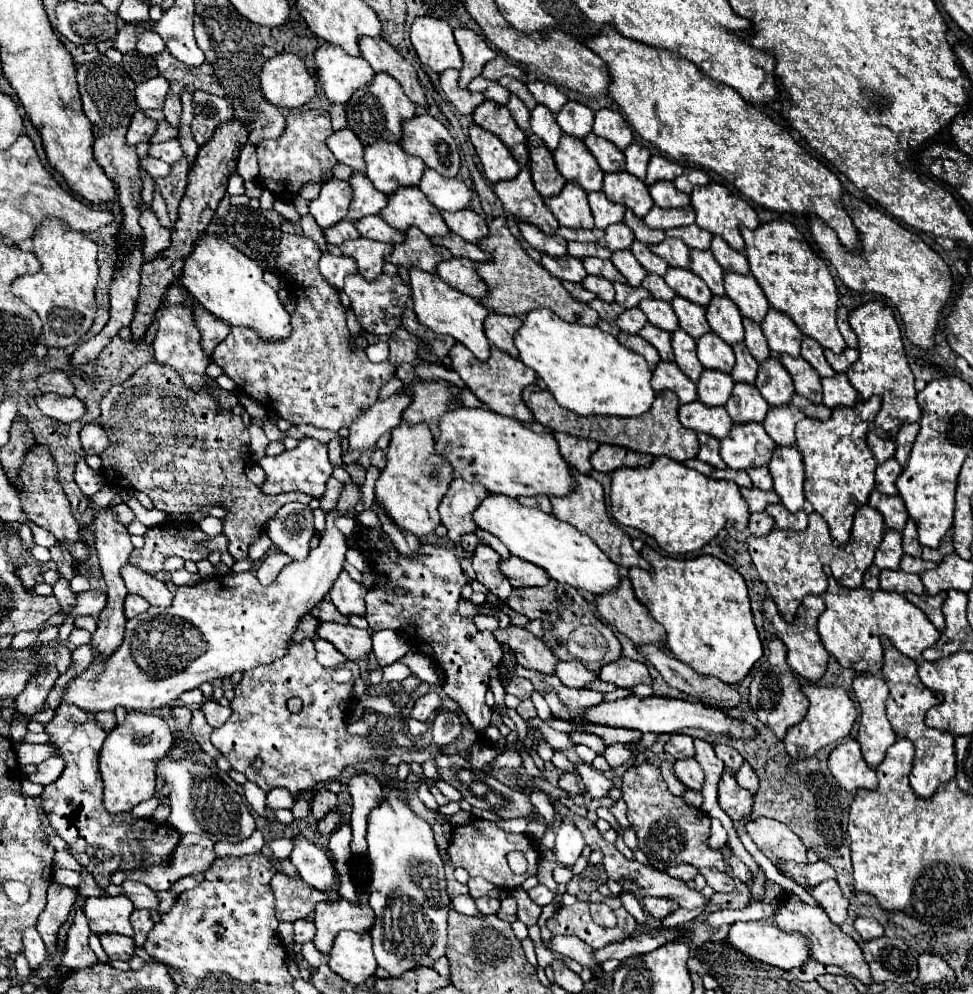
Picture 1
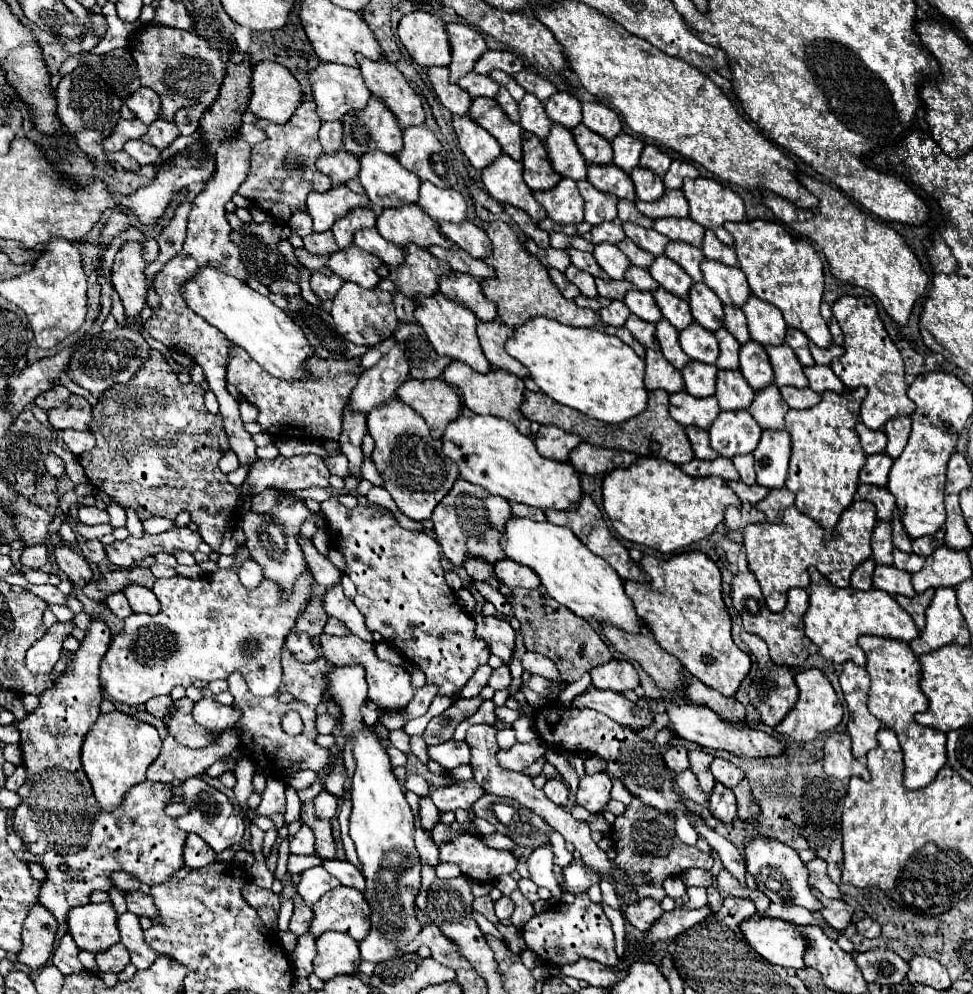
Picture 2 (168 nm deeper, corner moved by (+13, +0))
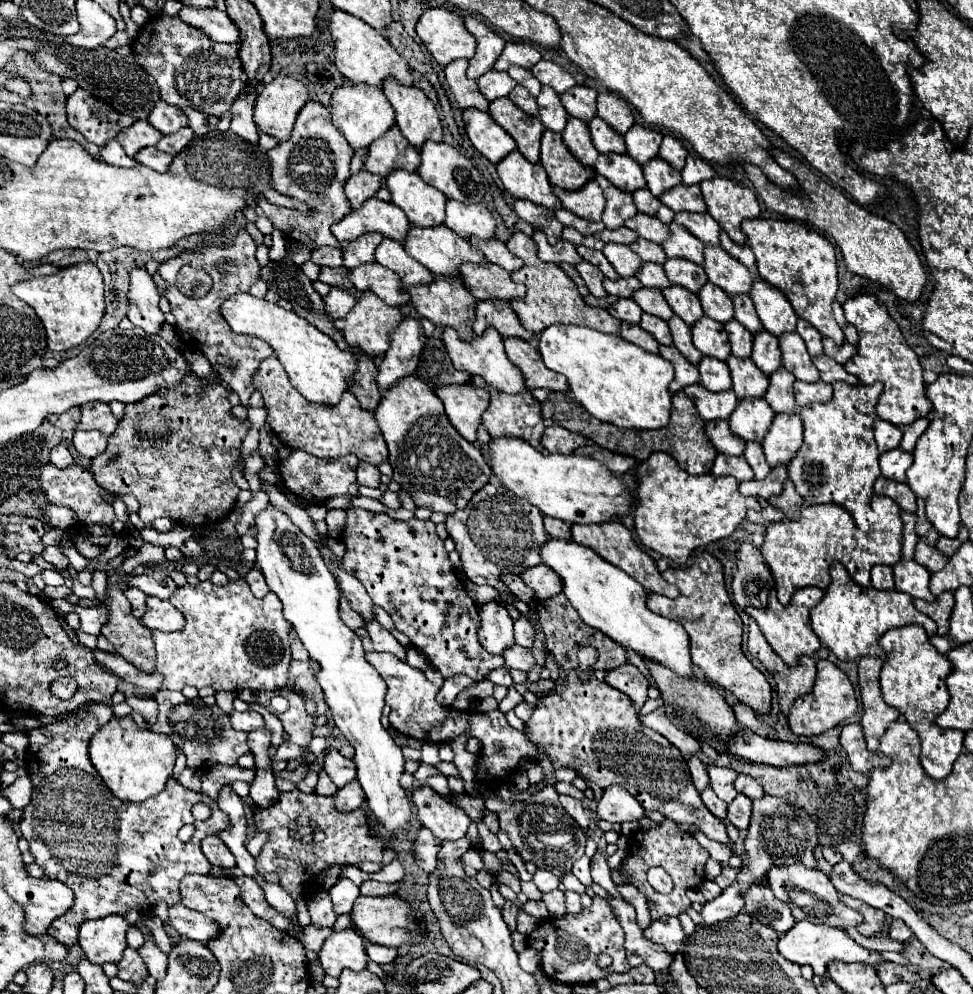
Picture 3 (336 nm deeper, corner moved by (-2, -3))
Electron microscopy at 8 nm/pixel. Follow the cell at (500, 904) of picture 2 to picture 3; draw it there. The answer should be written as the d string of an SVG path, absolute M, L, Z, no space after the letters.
M538 900L538 902L526 902L526 904L524 904L524 910L526 910L530 916L538 918L538 920L546 920L546 918L548 918L548 910L546 910L546 904L544 904L542 900Z

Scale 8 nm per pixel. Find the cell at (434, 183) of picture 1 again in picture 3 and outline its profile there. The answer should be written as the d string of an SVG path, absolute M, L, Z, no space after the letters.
M448 200L444 224L462 238L476 236L476 238L482 238L482 240L490 240L490 238L494 238L494 232L496 232L496 220L484 204L462 204L462 202L456 202L456 200Z

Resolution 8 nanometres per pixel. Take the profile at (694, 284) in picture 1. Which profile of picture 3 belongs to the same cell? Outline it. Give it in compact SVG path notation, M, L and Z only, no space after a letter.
M670 258L666 260L664 264L664 270L666 270L666 276L672 284L678 284L690 292L698 292L704 284L706 284L706 272L700 264L694 264L690 260L684 260L684 258Z

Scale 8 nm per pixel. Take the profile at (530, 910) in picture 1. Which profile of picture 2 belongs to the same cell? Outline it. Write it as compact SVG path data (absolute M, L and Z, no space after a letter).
M513 891L513 893L511 893L511 899L513 899L513 903L515 903L515 911L513 911L513 915L511 915L509 919L511 919L511 923L513 923L517 929L521 929L521 927L525 925L525 921L535 915L535 911L533 911L533 905L531 905L519 891Z

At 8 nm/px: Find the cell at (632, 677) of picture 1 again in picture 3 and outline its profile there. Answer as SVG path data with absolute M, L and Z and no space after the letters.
M624 664L624 666L616 668L616 670L610 670L610 672L606 674L606 682L608 682L612 688L616 688L616 690L624 692L626 696L630 696L630 700L632 700L638 708L644 706L644 702L648 700L648 696L646 696L648 680L646 680L644 674L642 674L636 666L632 666L632 664Z

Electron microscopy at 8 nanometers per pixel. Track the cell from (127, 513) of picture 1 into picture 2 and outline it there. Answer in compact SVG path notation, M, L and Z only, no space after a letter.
M81 507L79 521L85 525L101 525L101 523L109 523L109 515L107 511L101 511L97 507Z

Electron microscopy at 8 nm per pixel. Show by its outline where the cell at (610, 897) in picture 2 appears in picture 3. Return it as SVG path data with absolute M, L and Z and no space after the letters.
M596 850L596 854L592 856L592 880L594 880L596 884L600 884L602 888L606 888L612 896L622 898L622 896L618 894L618 890L616 890L616 884L614 884L612 878L610 878L610 868L608 868L606 858L604 858L604 854L602 854L600 850Z

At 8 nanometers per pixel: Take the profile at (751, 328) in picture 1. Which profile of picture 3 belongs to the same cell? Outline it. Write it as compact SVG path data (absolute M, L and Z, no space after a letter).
M740 294L740 296L732 296L732 302L734 302L734 318L744 326L748 328L752 334L760 332L762 330L762 324L760 324L760 318L754 310L754 304L750 300L748 294Z

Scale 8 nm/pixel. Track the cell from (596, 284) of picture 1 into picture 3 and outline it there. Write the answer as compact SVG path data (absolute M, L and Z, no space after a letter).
M582 260L582 262L576 266L576 270L578 270L578 274L582 276L582 280L586 282L586 286L588 286L588 290L590 290L592 296L596 296L596 298L606 298L606 290L604 290L604 286L602 286L604 274L602 274L596 266L592 266L590 262Z

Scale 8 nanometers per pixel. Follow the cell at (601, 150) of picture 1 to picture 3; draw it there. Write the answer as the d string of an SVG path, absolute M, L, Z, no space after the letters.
M594 116L594 118L588 122L588 128L590 128L590 134L592 134L594 146L598 148L600 154L606 154L606 152L624 154L624 152L626 152L624 138L622 138L614 128L610 128L602 118Z

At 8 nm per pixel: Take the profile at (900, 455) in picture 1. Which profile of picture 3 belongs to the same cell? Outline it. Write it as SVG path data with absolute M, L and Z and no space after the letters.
M918 418L918 420L914 420L912 424L904 426L904 428L902 428L904 438L902 438L902 442L900 442L900 448L902 448L902 450L906 450L906 452L912 452L912 450L914 450L916 440L924 434L924 430L928 428L928 424L930 424L930 420L928 420L928 418Z

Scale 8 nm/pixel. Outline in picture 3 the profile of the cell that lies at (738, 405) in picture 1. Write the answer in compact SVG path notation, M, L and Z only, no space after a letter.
M730 356L728 360L732 372L732 388L738 398L762 398L768 388L768 376L758 372L758 366L752 360L740 360Z

